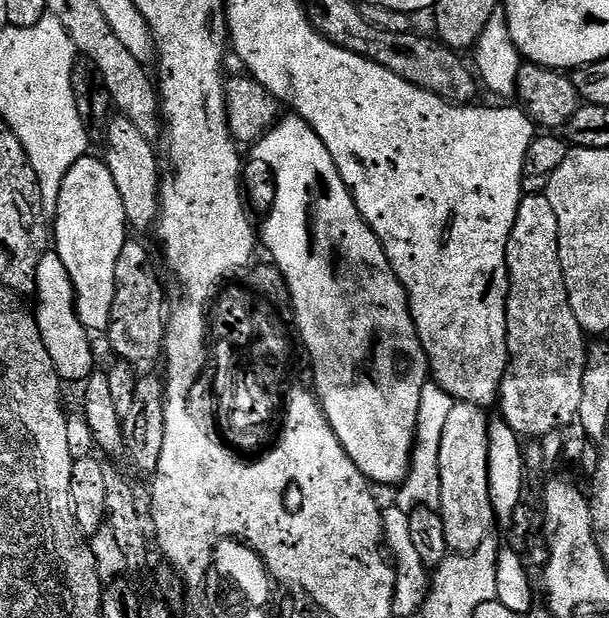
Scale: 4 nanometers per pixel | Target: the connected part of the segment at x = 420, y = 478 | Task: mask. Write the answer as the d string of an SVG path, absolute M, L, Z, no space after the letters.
M434 381L424 383L422 401L419 402L419 417L416 422L416 441L412 447L411 465L407 477L399 486L394 505L409 513L414 508L426 507L439 510L441 503L441 473L439 472L439 450L441 449L443 426L455 400L446 394Z

